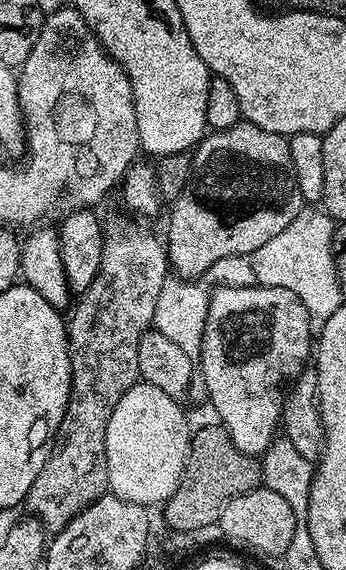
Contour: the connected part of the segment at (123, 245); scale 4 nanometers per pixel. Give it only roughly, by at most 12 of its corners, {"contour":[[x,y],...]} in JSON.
{"contour":[[106,226],[66,322],[69,404],[25,502],[51,535],[108,492],[166,244]]}

